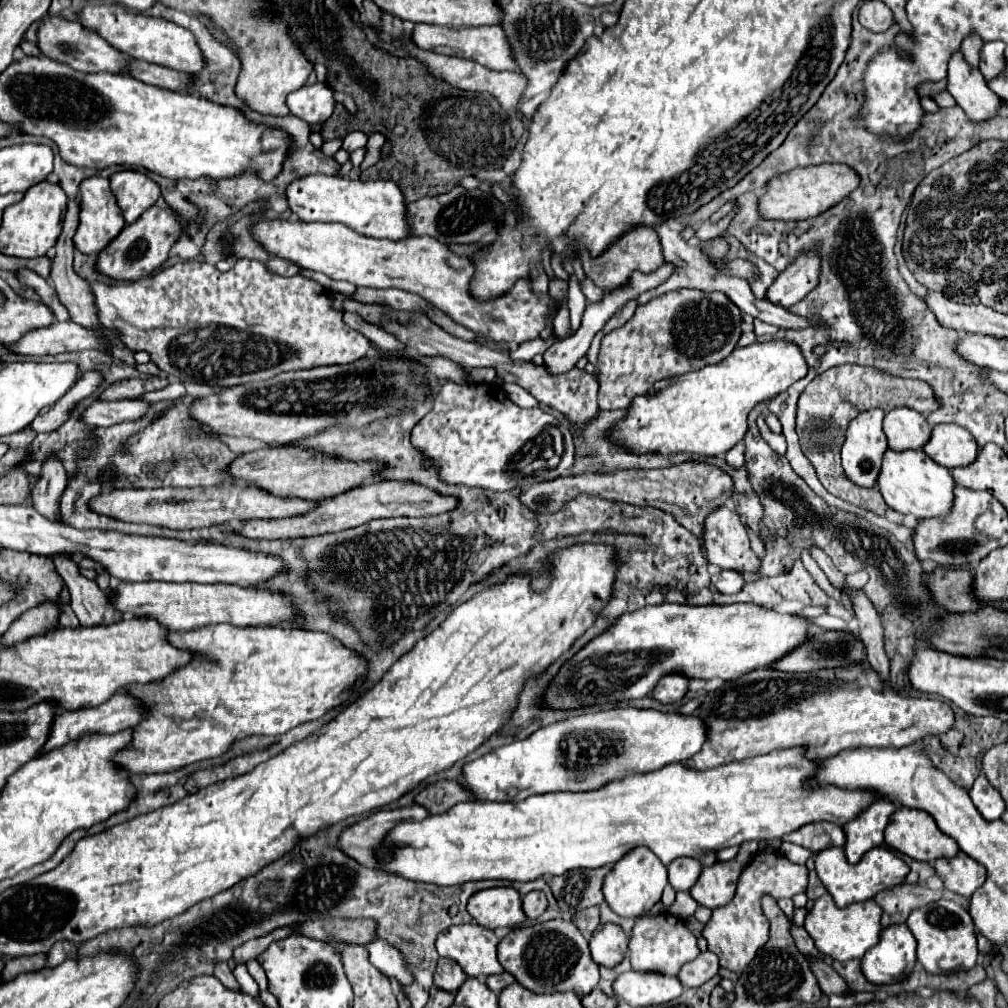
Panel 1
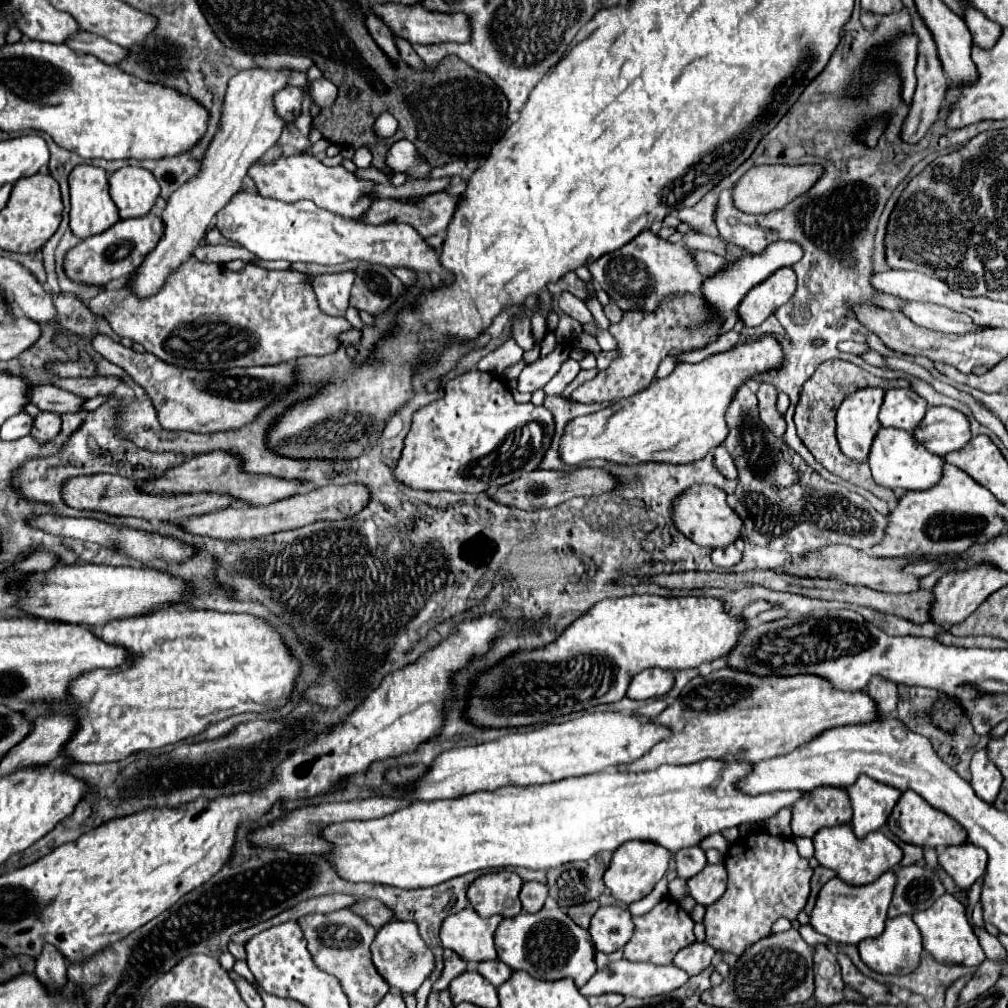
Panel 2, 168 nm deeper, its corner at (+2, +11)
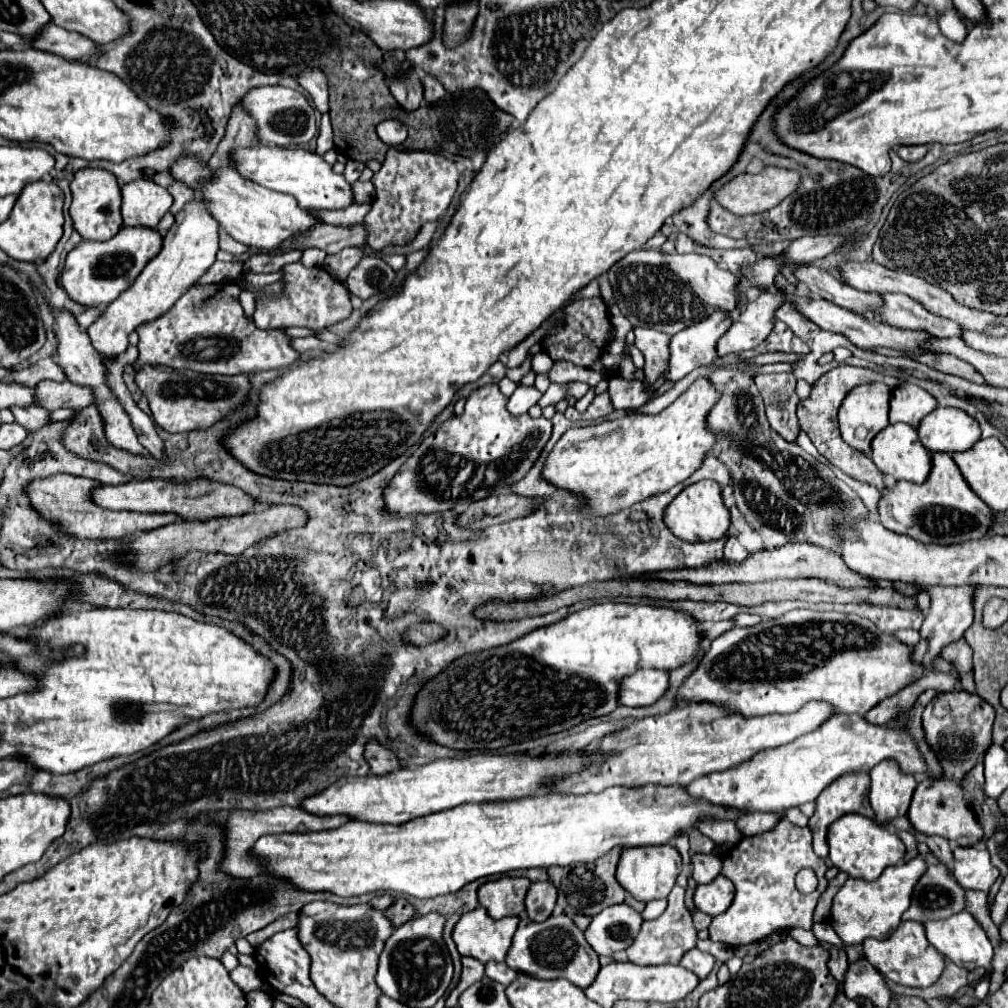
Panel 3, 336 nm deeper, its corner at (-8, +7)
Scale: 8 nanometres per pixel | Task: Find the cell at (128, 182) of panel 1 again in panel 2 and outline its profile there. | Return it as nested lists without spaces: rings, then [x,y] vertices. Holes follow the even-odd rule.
[[[122,167],[110,175],[110,197],[122,219],[142,217],[154,207],[158,195],[160,185],[148,169]]]

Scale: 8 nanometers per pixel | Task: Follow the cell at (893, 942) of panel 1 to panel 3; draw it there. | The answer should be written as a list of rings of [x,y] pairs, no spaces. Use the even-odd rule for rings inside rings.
[[[902,921],[898,929],[886,939],[866,939],[862,941],[862,953],[870,965],[874,965],[886,979],[906,985],[906,987],[930,987],[944,971],[944,955],[938,953],[926,939],[922,923]]]

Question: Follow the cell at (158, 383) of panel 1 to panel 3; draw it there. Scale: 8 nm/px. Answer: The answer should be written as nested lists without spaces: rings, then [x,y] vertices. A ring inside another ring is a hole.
[[[42,381],[34,387],[34,397],[40,407],[54,411],[54,409],[84,409],[86,405],[94,403],[94,397],[90,397],[90,389],[82,389],[80,385],[70,385],[70,381],[54,383],[54,381]]]

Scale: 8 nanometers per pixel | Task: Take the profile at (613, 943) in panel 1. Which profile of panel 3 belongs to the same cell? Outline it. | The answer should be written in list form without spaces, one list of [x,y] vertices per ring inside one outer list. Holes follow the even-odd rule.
[[[610,905],[592,919],[584,935],[598,955],[614,955],[632,945],[642,921],[642,915],[630,905]]]

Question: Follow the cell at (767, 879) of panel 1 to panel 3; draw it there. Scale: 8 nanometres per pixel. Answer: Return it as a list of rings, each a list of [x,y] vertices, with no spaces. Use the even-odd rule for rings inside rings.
[[[782,817],[770,831],[758,835],[758,837],[748,837],[742,839],[736,847],[732,847],[732,851],[722,859],[722,873],[734,883],[736,887],[736,895],[734,901],[730,905],[730,909],[718,917],[712,919],[710,923],[710,939],[712,941],[720,941],[726,943],[730,947],[742,947],[742,945],[750,945],[750,943],[758,943],[764,937],[768,937],[774,931],[788,931],[794,927],[802,927],[802,929],[810,929],[812,927],[812,913],[814,907],[818,903],[818,897],[826,891],[828,881],[824,877],[826,873],[826,863],[824,859],[820,859],[814,851],[812,851],[812,833],[808,827],[796,827],[792,825],[786,817]],[[810,867],[814,869],[816,877],[818,877],[818,889],[810,895],[802,895],[796,885],[794,885],[794,877],[800,869]]]

